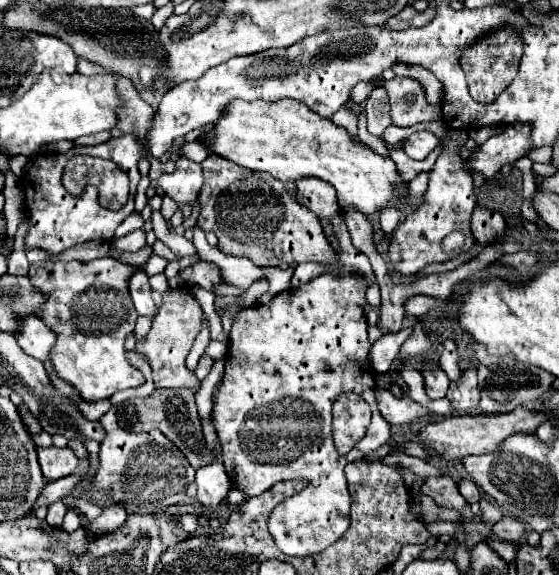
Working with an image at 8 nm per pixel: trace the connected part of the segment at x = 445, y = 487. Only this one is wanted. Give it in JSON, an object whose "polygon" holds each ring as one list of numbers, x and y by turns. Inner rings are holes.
{"polygon":[[435,475,435,477,423,479,421,495,433,497,439,507,461,509,463,505,467,505,465,499,463,499,461,493,459,493,455,481,453,481,449,475]]}

